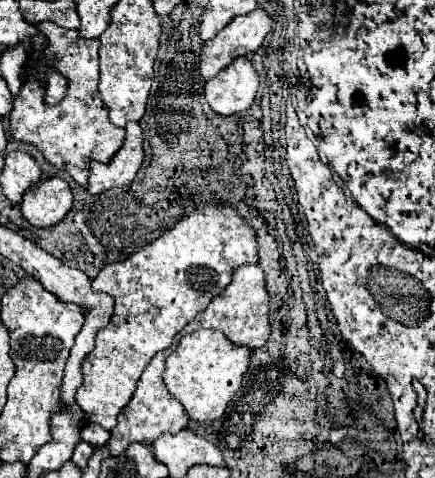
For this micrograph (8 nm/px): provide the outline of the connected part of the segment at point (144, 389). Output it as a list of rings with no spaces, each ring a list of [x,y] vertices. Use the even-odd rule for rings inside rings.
[[[175,346],[155,354],[155,358],[147,364],[147,368],[143,370],[143,374],[137,382],[137,390],[133,394],[133,398],[129,400],[129,404],[125,406],[125,410],[119,414],[117,418],[117,426],[113,428],[111,432],[111,440],[107,444],[107,450],[109,454],[123,454],[125,448],[131,444],[131,442],[141,442],[141,444],[153,444],[161,434],[177,434],[181,432],[189,418],[187,418],[187,412],[183,410],[183,406],[167,392],[165,388],[165,382],[163,382],[163,370],[165,370],[165,358],[173,352]]]

